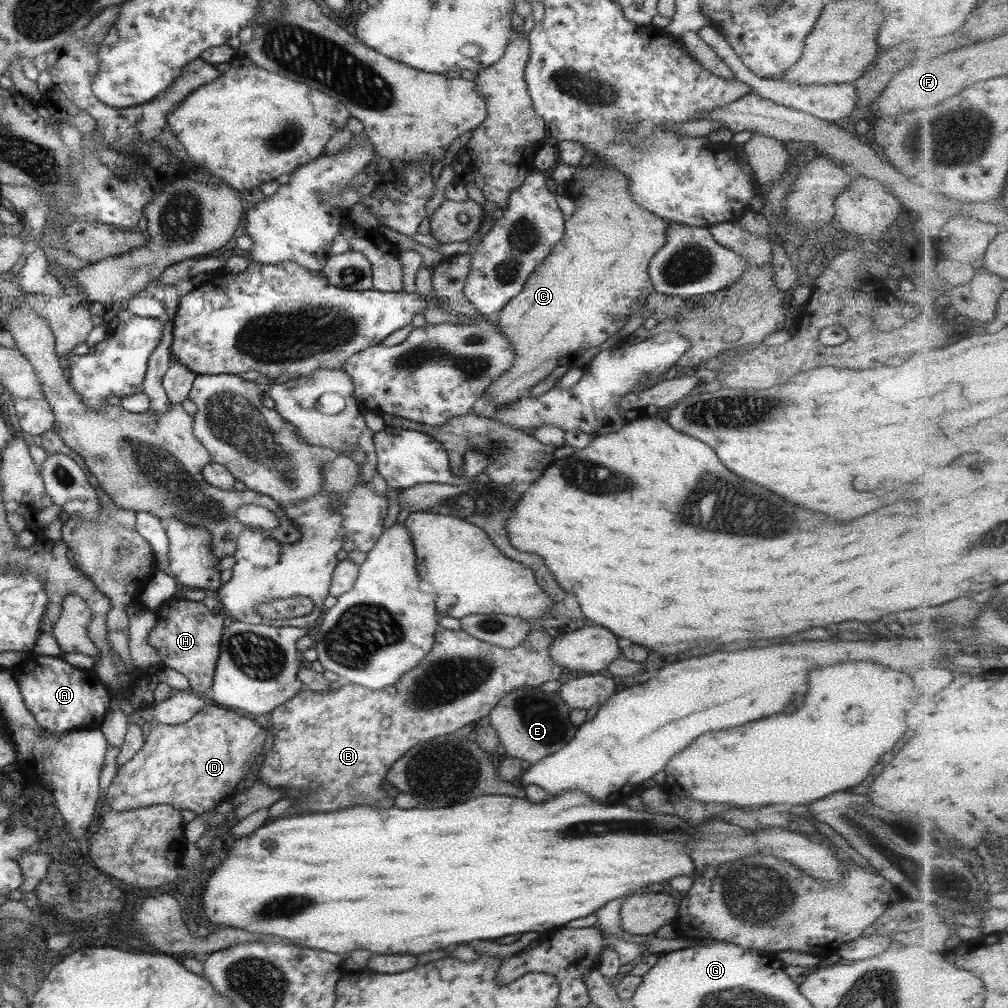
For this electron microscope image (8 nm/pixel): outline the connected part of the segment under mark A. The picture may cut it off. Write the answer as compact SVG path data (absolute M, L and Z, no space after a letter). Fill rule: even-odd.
M30 655L10 670L25 708L31 712L39 728L49 734L100 728L110 694L92 669L75 668L59 657Z

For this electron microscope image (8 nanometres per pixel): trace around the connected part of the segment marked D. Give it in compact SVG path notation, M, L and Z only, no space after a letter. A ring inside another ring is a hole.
M212 702L206 703L183 724L155 723L143 746L117 769L110 785L102 790L103 798L110 810L117 813L129 808L145 808L151 804L168 804L177 811L190 810L195 815L211 811L240 788L245 773L253 764L257 764L257 756L263 750L267 734L267 730L263 730L252 717Z

